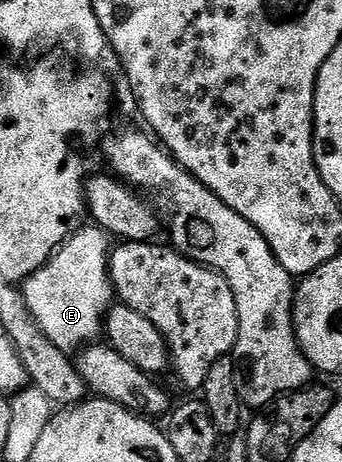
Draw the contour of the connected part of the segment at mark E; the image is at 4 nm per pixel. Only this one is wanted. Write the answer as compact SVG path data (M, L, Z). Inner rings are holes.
M96 224L82 225L81 229L74 230L60 246L53 252L52 258L43 268L39 268L23 283L25 303L33 322L55 344L58 350L77 352L90 345L96 334L100 335L103 323L110 307L115 302L113 282L109 279L109 256L111 253L111 235L102 226Z

